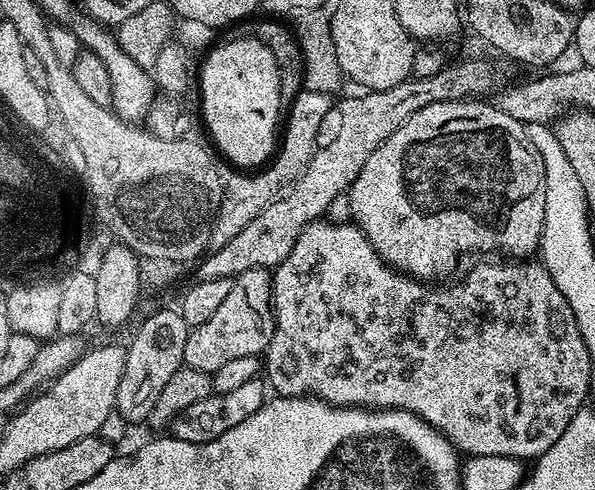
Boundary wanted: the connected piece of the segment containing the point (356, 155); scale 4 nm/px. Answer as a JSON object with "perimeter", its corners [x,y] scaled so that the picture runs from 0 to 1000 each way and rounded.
{"perimeter":[[[780,118],[775,127],[755,124],[746,141],[729,147],[729,155],[691,157],[676,171],[662,171],[662,180],[605,188],[600,200],[578,200],[573,208],[566,206],[561,229],[551,235],[550,247],[553,259],[565,257],[565,267],[560,269],[558,284],[551,292],[546,288],[528,310],[514,351],[508,351],[508,359],[491,378],[489,388],[477,402],[467,406],[461,416],[454,416],[454,424],[447,424],[435,441],[427,441],[427,449],[420,449],[420,457],[413,457],[413,465],[407,465],[407,473],[400,473],[400,482],[393,482],[393,490],[387,490],[387,498],[373,498],[373,506],[345,516],[334,529],[333,541],[336,545],[331,547],[328,565],[334,571],[392,569],[407,555],[450,551],[469,543],[474,531],[481,531],[481,522],[487,522],[487,506],[494,506],[494,498],[501,498],[501,482],[508,482],[513,465],[523,453],[539,451],[546,443],[561,404],[570,396],[583,394],[590,384],[592,369],[598,365],[602,351],[608,351],[608,335],[615,335],[615,327],[622,327],[622,318],[629,318],[635,300],[671,257],[682,253],[682,245],[689,245],[689,237],[696,237],[696,229],[731,208],[770,208],[797,204],[805,196],[832,194],[847,182],[855,165],[852,159],[852,147],[844,137],[832,135],[820,118]]]}

